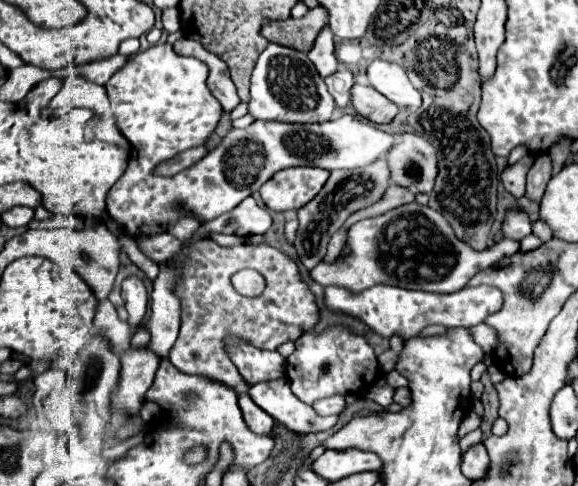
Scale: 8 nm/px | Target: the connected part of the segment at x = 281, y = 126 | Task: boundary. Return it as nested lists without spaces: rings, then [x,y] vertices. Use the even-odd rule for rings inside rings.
[[[157,44],[145,52],[131,56],[127,66],[115,72],[111,80],[105,84],[113,116],[117,120],[117,128],[131,144],[128,166],[121,180],[117,180],[117,184],[113,184],[113,188],[109,190],[107,214],[115,222],[119,222],[131,236],[165,232],[177,218],[181,218],[175,212],[173,204],[181,204],[181,208],[193,212],[201,220],[213,220],[235,208],[243,198],[257,192],[275,172],[283,168],[291,166],[319,166],[325,170],[359,168],[387,154],[389,148],[395,144],[395,136],[381,132],[379,128],[371,126],[365,120],[359,120],[359,116],[341,116],[339,120],[329,120],[323,124],[285,124],[275,120],[255,120],[249,128],[229,130],[227,136],[217,144],[217,148],[211,150],[201,162],[193,164],[191,168],[171,178],[154,175],[155,164],[169,160],[175,154],[189,150],[193,146],[201,146],[207,140],[207,136],[211,136],[211,132],[215,130],[215,124],[221,118],[221,104],[213,98],[205,80],[207,80],[207,66],[201,60],[177,56],[171,44]]]

